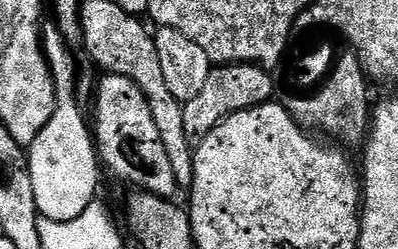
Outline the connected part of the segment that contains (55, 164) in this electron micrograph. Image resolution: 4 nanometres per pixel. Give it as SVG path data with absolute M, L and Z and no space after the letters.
M46 25L41 31L42 53L53 77L53 86L56 87L57 105L47 126L28 146L29 170L38 214L46 221L71 222L94 204L101 164L94 134L77 103L77 71L69 43L63 39L56 25Z

